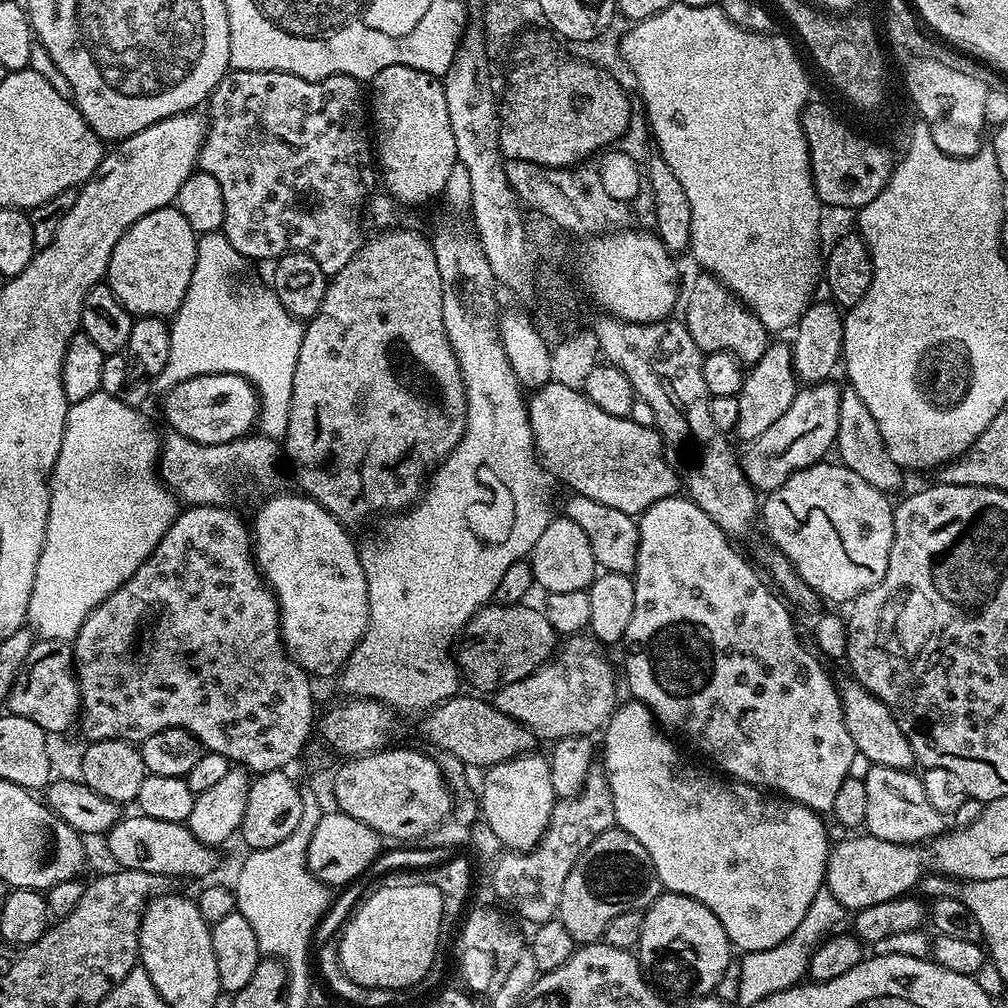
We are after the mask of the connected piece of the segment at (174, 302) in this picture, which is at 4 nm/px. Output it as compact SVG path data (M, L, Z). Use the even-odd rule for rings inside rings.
M175 206L159 208L134 222L118 238L110 254L106 283L133 317L176 315L186 298L196 261L198 233Z

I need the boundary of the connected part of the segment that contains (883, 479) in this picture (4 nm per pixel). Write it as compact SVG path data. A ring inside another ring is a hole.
M851 386L840 388L840 401L838 402L838 434L834 445L834 452L839 463L845 464L858 478L870 482L874 490L885 494L893 494L900 488L906 476L905 469L894 462L894 458L888 452L888 446L882 434L882 430L874 420L873 414L866 408L862 398Z

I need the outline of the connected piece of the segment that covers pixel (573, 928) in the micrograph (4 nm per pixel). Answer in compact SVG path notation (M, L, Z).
M613 830L594 838L574 862L562 885L556 911L562 926L570 930L570 938L583 946L597 943L609 922L622 910L647 910L660 895L660 879L650 862L650 854L646 854L646 846L630 834Z

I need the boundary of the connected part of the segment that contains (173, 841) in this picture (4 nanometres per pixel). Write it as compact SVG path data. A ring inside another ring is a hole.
M133 814L125 815L106 833L108 852L117 860L121 869L129 868L149 872L161 878L167 876L208 876L216 868L217 849L195 836L187 823L162 822L162 818L150 818Z

